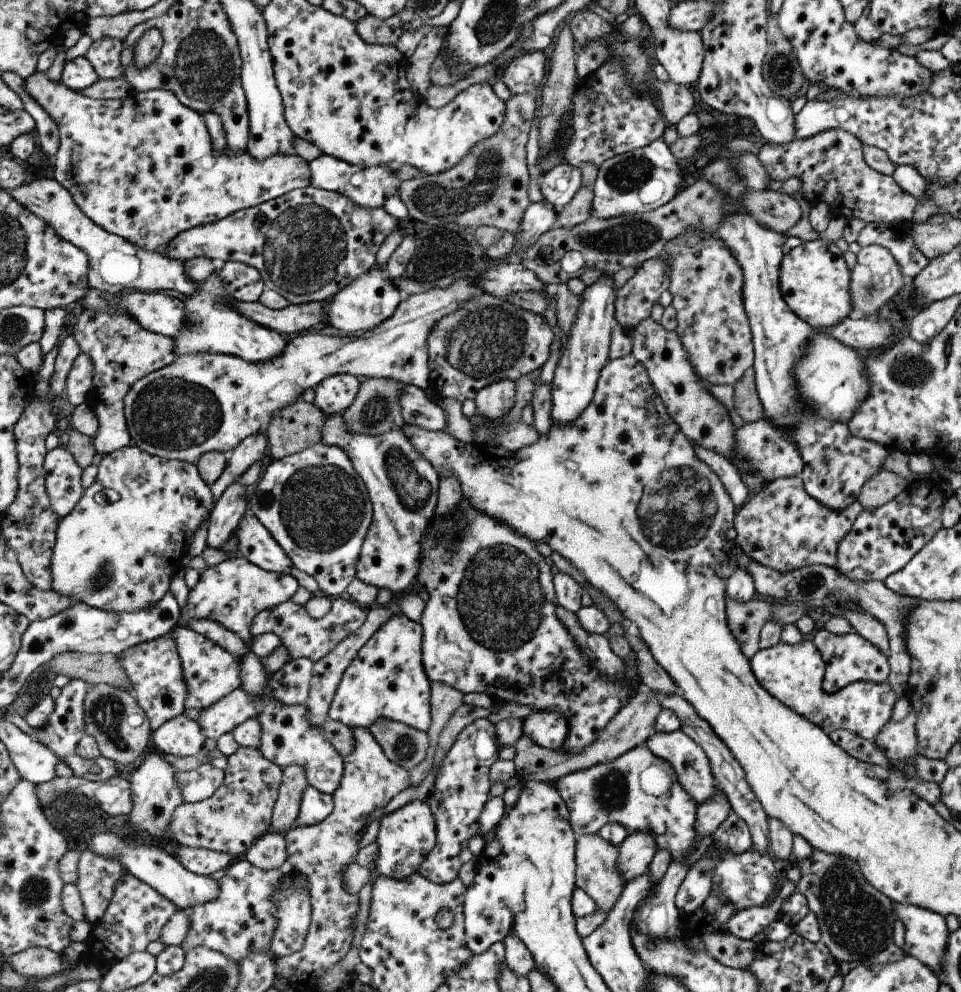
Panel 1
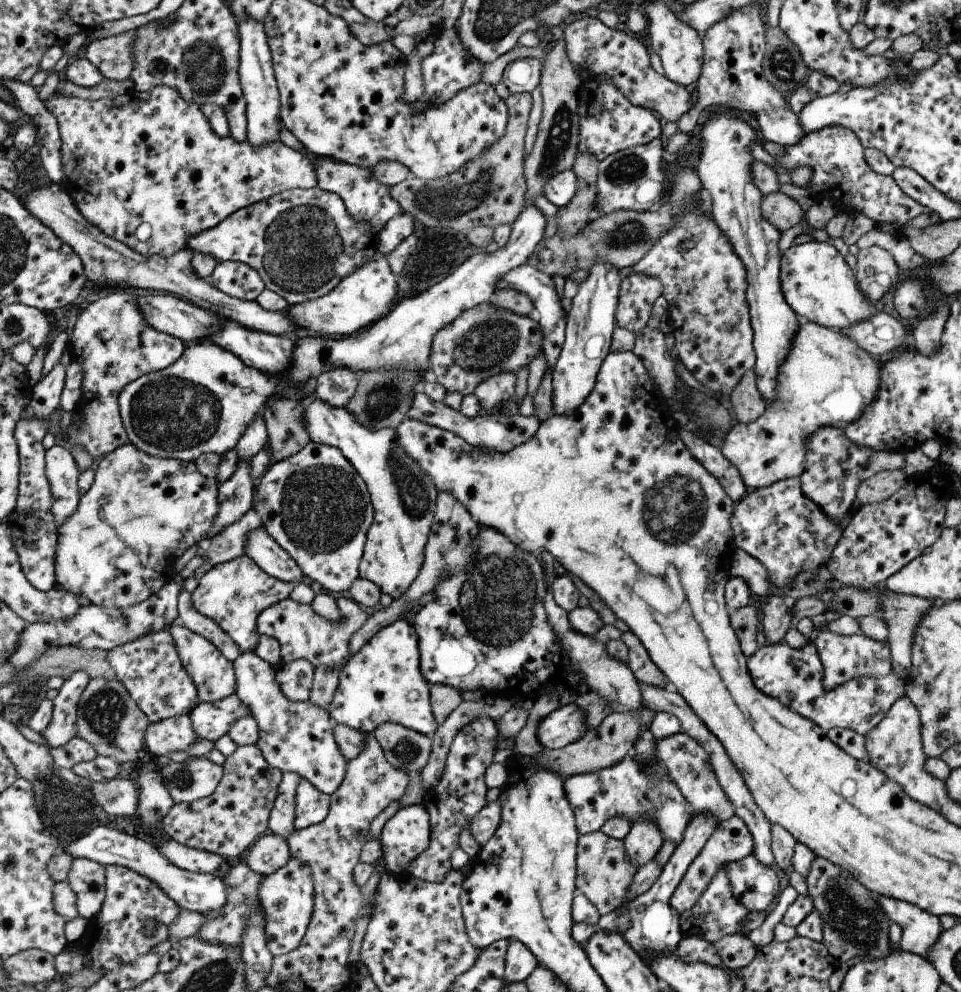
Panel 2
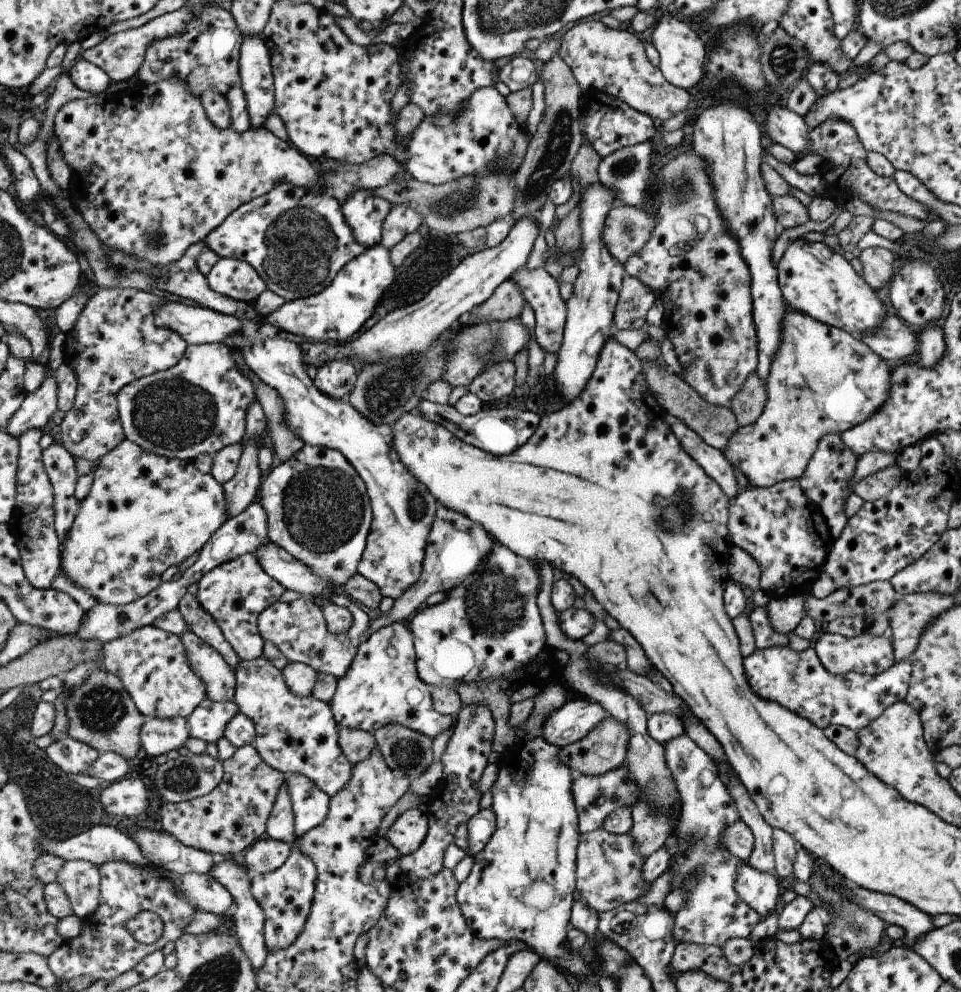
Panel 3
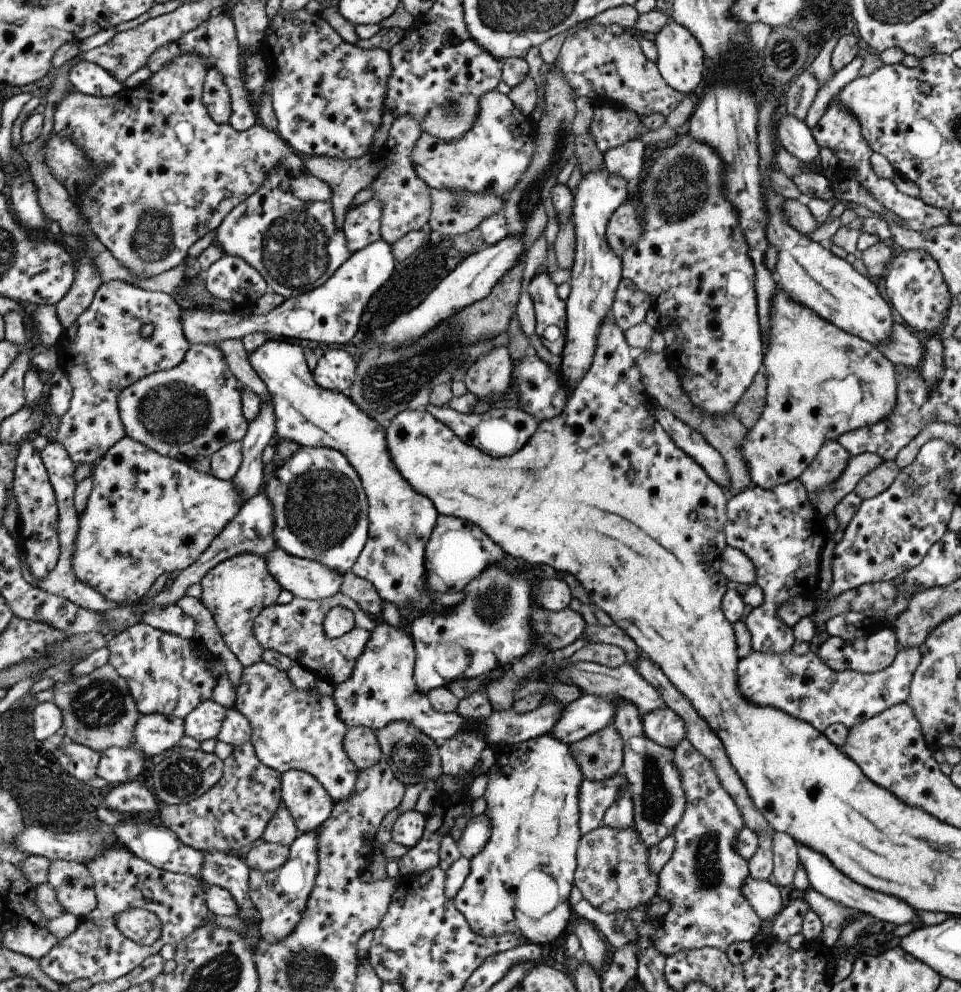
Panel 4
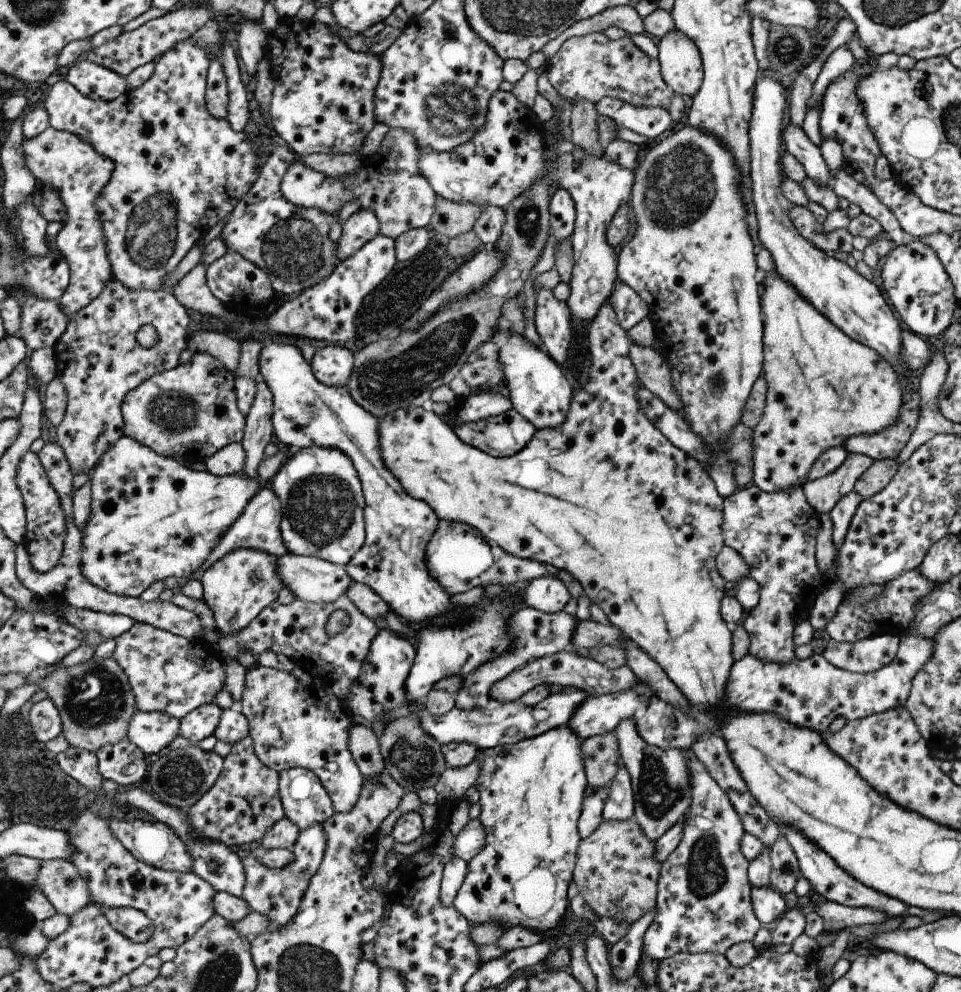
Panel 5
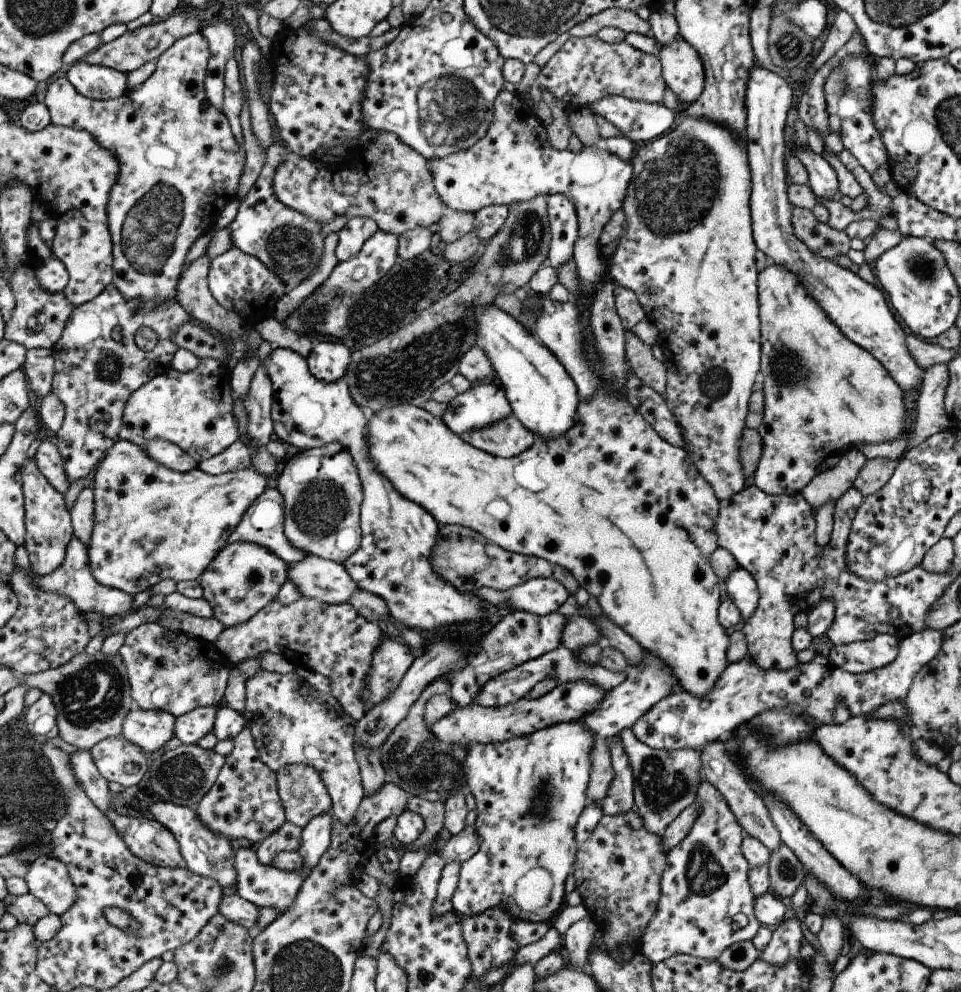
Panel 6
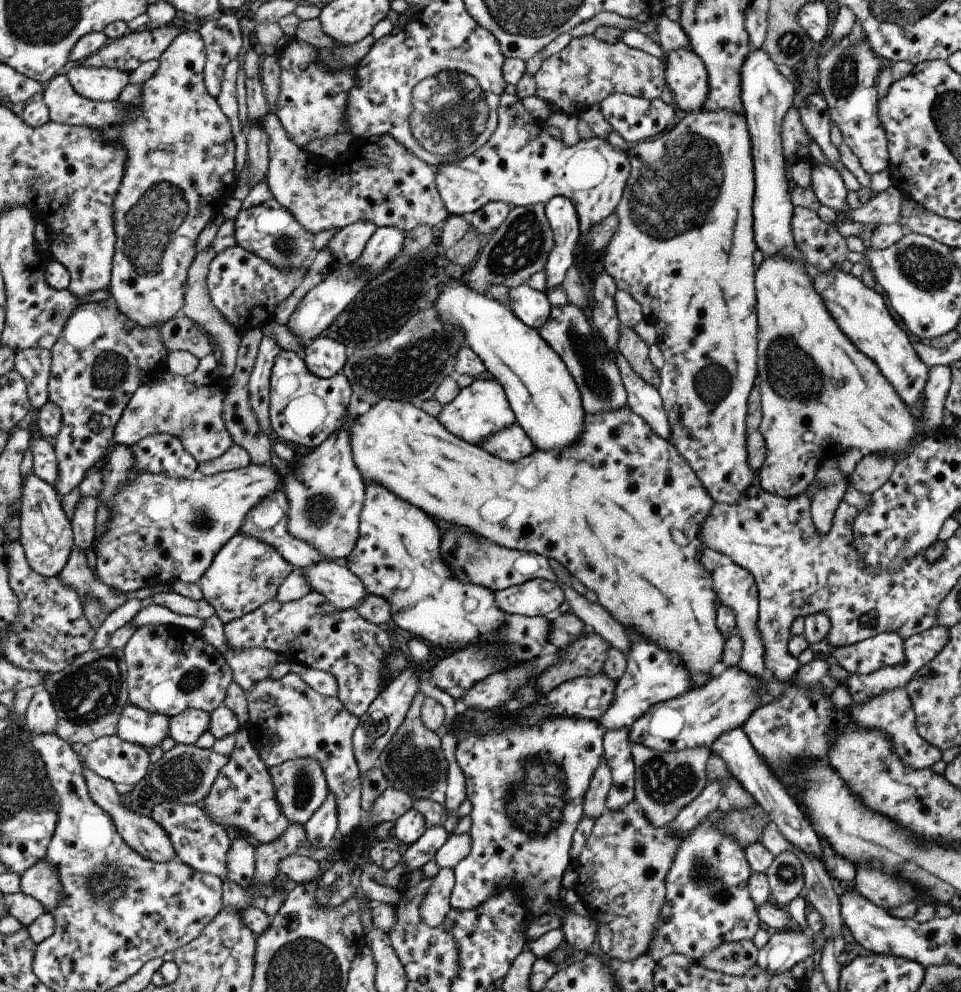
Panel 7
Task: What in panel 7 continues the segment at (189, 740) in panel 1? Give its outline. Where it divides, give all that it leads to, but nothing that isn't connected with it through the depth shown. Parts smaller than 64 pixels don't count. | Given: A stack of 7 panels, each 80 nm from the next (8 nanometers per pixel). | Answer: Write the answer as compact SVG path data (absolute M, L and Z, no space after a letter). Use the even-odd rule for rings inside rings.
M127 704L119 718L117 735L144 748L160 747L161 742L169 737L169 722L171 722L169 718L168 715L153 713L133 704Z

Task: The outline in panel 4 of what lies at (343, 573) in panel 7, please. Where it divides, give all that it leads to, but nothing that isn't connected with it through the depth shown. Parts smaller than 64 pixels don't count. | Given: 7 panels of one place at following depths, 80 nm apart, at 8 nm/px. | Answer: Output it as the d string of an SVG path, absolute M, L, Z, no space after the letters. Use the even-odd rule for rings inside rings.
M277 546L272 552L264 555L263 558L265 558L269 574L280 583L282 588L290 592L294 597L312 601L319 599L324 600L324 598L332 597L333 594L340 590L342 576L331 572L321 563L294 557L293 555L287 554L284 550L281 550L280 546Z

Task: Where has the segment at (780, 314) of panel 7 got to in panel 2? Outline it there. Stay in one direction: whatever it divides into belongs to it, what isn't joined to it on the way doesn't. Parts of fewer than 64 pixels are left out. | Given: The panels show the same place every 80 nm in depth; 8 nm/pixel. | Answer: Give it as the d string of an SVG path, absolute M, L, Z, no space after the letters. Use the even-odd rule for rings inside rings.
M798 317L797 320L800 324L797 334L794 334L790 349L778 370L774 401L765 407L763 414L761 414L757 420L745 424L739 422L732 424L723 440L721 440L721 444L718 446L721 454L738 470L741 480L748 490L766 487L781 479L798 477L804 469L804 442L806 438L821 427L837 427L844 430L846 425L860 417L861 411L872 401L878 389L879 363L873 360L868 352L865 352L858 344L855 344L855 341L849 340L849 337L842 335L838 330L825 328L819 326L817 323L810 323L803 317Z

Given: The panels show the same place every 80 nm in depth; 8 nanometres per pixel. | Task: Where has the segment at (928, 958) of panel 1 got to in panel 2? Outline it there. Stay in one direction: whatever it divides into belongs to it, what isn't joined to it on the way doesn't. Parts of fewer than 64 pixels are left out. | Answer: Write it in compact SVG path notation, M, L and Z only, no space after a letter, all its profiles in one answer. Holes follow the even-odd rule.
M877 896L876 899L890 922L901 927L898 949L925 958L943 930L938 916L905 901L884 896Z

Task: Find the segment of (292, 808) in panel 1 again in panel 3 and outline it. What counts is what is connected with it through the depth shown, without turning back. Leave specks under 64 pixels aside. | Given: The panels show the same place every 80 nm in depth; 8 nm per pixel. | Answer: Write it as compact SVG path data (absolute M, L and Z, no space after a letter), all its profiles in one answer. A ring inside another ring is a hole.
M281 785L276 794L276 804L272 806L264 836L287 843L290 846L295 841L295 815L292 813L292 802L285 785Z

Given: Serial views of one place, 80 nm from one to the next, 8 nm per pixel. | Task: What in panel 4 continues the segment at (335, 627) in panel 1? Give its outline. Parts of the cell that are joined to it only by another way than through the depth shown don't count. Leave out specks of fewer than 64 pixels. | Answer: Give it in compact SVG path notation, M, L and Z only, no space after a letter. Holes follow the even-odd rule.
M339 590L324 600L312 601L293 597L287 604L269 605L255 621L255 634L264 649L275 650L289 658L292 663L308 668L319 680L329 681L335 686L349 678L375 625L373 617L363 612ZM337 605L352 612L354 625L345 634L330 639L324 633L324 616L330 608Z

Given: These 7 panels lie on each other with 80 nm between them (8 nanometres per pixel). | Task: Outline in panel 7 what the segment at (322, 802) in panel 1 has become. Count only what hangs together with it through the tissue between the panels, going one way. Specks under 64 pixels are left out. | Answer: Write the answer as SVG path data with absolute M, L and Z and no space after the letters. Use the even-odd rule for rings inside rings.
M293 758L281 762L277 766L267 766L269 778L272 780L276 801L281 814L284 814L288 823L303 825L321 806L327 796L328 787L321 766L313 758Z

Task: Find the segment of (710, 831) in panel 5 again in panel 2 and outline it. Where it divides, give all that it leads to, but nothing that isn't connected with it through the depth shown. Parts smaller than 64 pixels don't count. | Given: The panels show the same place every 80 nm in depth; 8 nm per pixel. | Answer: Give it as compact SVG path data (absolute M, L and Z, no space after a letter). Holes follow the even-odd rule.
M679 732L665 738L654 738L654 750L657 760L663 764L665 772L685 798L689 806L690 818L699 813L707 813L715 817L719 824L734 814L734 808L723 794L711 770L707 753L698 742L689 738L689 735ZM725 866L715 868L710 883L699 895L697 902L678 915L680 933L683 937L697 937L710 943L725 935L740 933L740 922L748 915L748 910L731 894L728 878L724 874Z

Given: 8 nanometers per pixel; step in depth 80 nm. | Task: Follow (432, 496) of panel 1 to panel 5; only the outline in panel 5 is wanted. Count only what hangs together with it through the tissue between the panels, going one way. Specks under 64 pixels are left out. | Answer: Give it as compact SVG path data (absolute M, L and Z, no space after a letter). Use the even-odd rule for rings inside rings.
M265 339L261 347L261 354L259 355L258 360L260 366L259 378L264 381L269 389L269 392L272 394L272 431L279 440L279 445L293 447L295 449L304 449L307 447L325 447L325 448L334 448L340 450L349 460L352 462L353 468L357 473L361 490L363 493L365 506L362 508L364 516L364 537L365 540L361 545L361 548L357 550L355 554L351 557L351 560L344 566L344 569L347 571L347 574L350 576L351 580L357 581L363 584L366 584L383 602L387 603L389 609L391 609L397 616L405 618L407 624L412 627L425 626L425 624L430 624L435 617L441 616L447 612L457 612L458 614L462 609L457 610L456 605L451 605L449 602L449 595L441 588L438 582L433 580L427 570L426 560L425 560L425 551L424 548L429 542L433 531L436 529L438 518L436 514L431 510L431 507L421 499L413 498L410 494L407 494L403 487L400 485L400 482L389 472L389 469L384 465L383 459L380 455L380 446L378 443L378 432L377 432L377 420L372 415L369 414L365 409L362 409L358 404L353 402L353 399L349 396L349 393L345 387L328 387L322 384L312 373L312 369L309 363L303 359L299 347L293 346L291 344L283 344L283 342L273 342L270 339Z

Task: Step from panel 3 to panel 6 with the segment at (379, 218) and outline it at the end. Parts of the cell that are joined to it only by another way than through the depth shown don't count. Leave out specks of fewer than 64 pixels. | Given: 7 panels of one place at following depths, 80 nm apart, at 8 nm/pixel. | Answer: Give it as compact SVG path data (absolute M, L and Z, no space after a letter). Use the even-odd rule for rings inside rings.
M355 217L347 220L347 223L337 232L337 245L334 256L338 262L352 258L361 250L365 240L370 238L375 230L378 230L375 222L369 218Z

